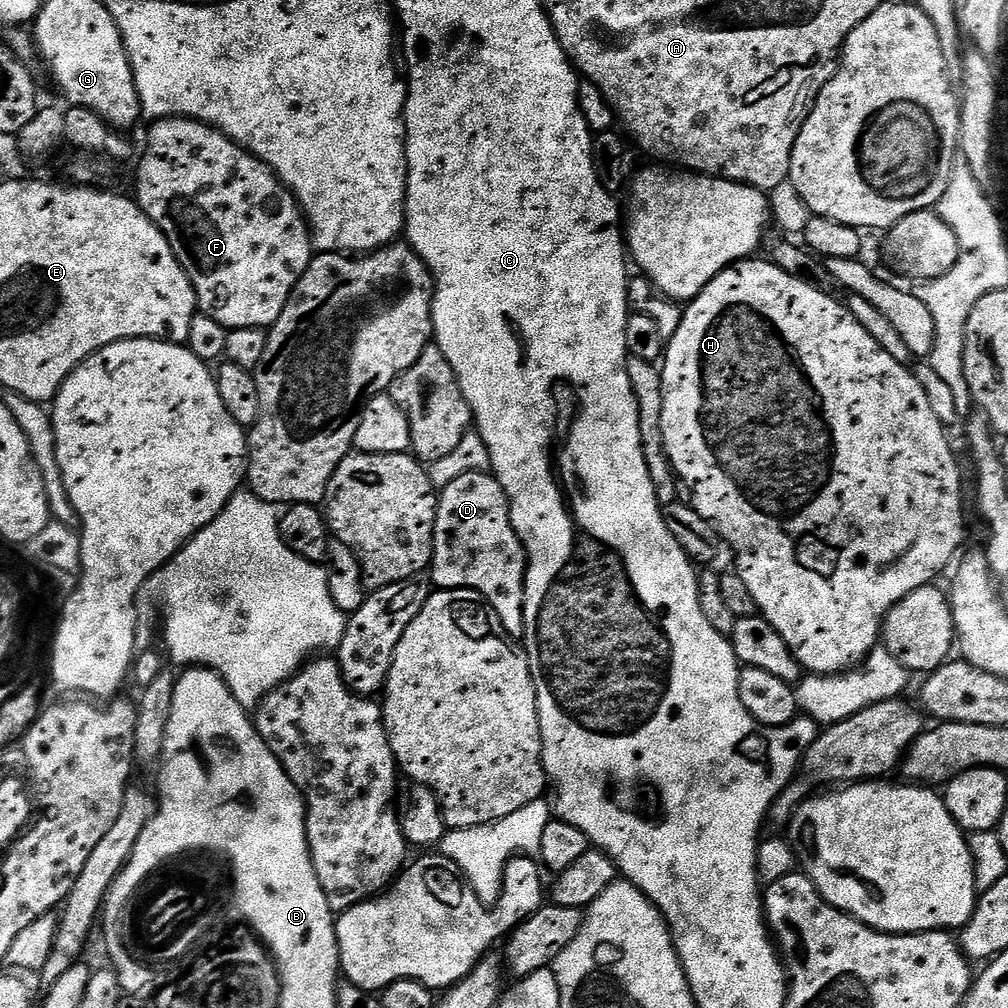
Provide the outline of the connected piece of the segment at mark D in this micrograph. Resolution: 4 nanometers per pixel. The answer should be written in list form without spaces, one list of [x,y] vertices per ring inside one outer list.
[[[471,472],[439,493],[432,539],[430,579],[437,589],[469,588],[482,594],[511,636],[524,635],[524,583],[528,554],[514,530],[508,495],[495,476]]]

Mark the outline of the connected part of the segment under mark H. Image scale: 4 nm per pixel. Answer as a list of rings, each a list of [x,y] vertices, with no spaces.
[[[749,258],[740,261],[739,264],[732,265],[725,272],[720,272],[698,295],[683,309],[684,317],[678,326],[672,340],[667,341],[662,357],[662,375],[664,378],[664,401],[662,402],[662,438],[664,439],[664,453],[668,456],[668,461],[672,464],[673,473],[693,492],[692,507],[706,522],[713,524],[718,530],[721,541],[725,545],[732,547],[732,552],[736,555],[736,564],[734,570],[746,582],[750,594],[754,597],[757,611],[763,616],[778,634],[782,634],[782,642],[790,646],[794,658],[800,663],[801,669],[805,673],[813,676],[838,676],[841,672],[851,672],[852,669],[860,667],[868,655],[872,653],[873,648],[877,647],[882,640],[882,629],[884,619],[888,616],[890,609],[906,594],[914,594],[914,590],[927,588],[933,583],[932,580],[948,563],[951,565],[957,559],[958,553],[965,547],[964,544],[964,484],[960,481],[960,464],[956,461],[956,456],[952,453],[952,444],[948,441],[946,426],[938,422],[938,414],[930,410],[930,401],[926,398],[926,390],[918,382],[915,371],[909,365],[894,362],[866,330],[854,318],[852,311],[843,303],[840,304],[833,297],[834,295],[823,292],[822,289],[815,289],[797,277],[791,277],[786,270],[782,270],[776,263],[769,262],[767,259],[756,260]]]

